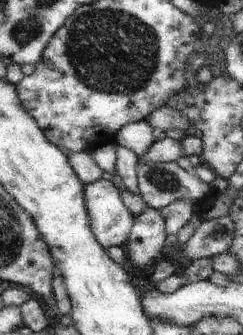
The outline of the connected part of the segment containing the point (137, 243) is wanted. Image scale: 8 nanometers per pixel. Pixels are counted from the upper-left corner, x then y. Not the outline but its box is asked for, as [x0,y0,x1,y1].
[123,207,167,267]

